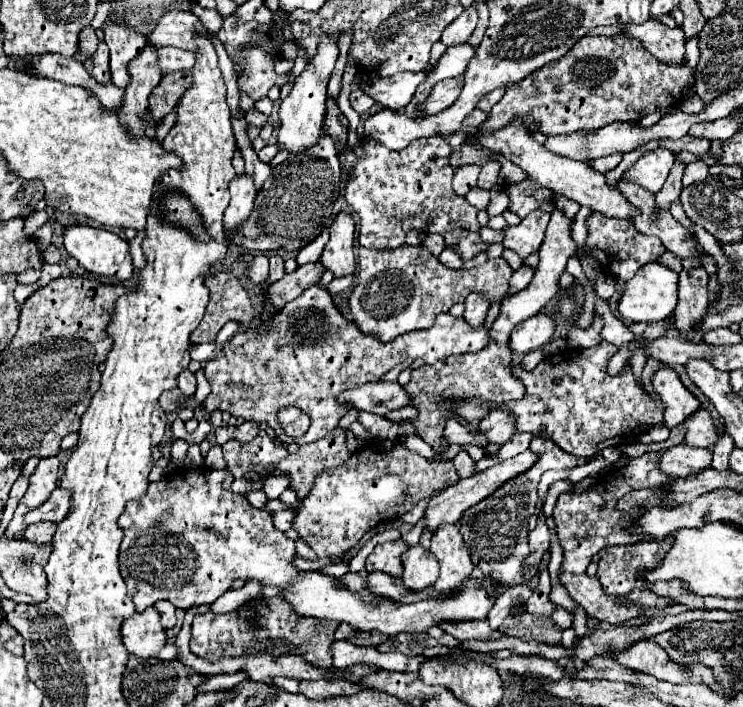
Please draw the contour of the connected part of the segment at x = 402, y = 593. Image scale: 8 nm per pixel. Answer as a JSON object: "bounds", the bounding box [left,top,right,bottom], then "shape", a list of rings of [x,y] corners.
{"bounds":[366,573,420,601],"shape":[[[366,573],[366,589],[374,595],[380,597],[392,597],[394,601],[420,601],[420,597],[416,597],[416,593],[408,593],[408,589],[404,589],[400,577],[392,577],[388,573]]]}

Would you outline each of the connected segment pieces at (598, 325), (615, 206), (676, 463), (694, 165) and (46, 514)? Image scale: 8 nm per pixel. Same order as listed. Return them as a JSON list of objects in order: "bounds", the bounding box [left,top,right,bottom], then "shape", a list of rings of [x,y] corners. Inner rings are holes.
[{"bounds":[568,319,602,349],"shape":[[[594,319],[590,329],[580,329],[580,327],[570,327],[568,331],[568,345],[570,347],[578,347],[578,349],[590,349],[596,347],[602,337],[600,337],[600,329],[602,329],[602,319]]]},{"bounds":[478,121,640,219],"shape":[[[512,121],[512,125],[506,125],[504,129],[492,133],[492,135],[480,135],[478,139],[480,147],[486,147],[494,153],[500,153],[502,157],[510,159],[512,163],[516,163],[532,181],[536,181],[538,185],[554,191],[556,195],[564,195],[568,199],[578,201],[580,205],[590,207],[592,211],[598,211],[606,217],[616,217],[616,219],[636,219],[640,215],[640,209],[636,205],[632,205],[618,189],[618,185],[608,185],[606,177],[590,167],[586,167],[586,163],[582,161],[572,161],[566,157],[560,157],[556,153],[548,153],[540,143],[536,143],[528,129],[524,129],[524,125],[520,125],[520,121]]]},{"bounds":[658,443,712,479],"shape":[[[680,443],[662,453],[658,469],[676,479],[676,477],[688,477],[692,473],[698,473],[700,469],[710,467],[710,461],[712,461],[710,449],[686,447],[684,443]]]},{"bounds":[684,159,708,185],"shape":[[[702,159],[692,161],[692,163],[686,165],[684,185],[692,185],[692,183],[696,183],[696,181],[702,181],[702,179],[706,179],[706,175],[708,175],[708,165],[706,165]]]},{"bounds":[24,487,68,525],"shape":[[[56,487],[52,491],[52,495],[36,509],[28,511],[24,515],[24,523],[30,525],[30,523],[38,523],[38,521],[62,521],[64,519],[64,513],[68,513],[68,493],[64,493],[60,487]]]}]

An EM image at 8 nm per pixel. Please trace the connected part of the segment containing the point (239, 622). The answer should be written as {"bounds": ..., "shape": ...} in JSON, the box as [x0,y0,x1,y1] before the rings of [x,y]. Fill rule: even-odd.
{"bounds":[190,597,336,667],"shape":[[[270,597],[270,599],[256,599],[248,605],[238,607],[232,613],[226,615],[216,615],[212,611],[204,615],[196,615],[192,621],[192,639],[190,639],[190,651],[196,653],[198,657],[206,661],[218,661],[222,657],[238,657],[244,655],[244,649],[252,645],[260,645],[260,641],[266,641],[268,637],[280,637],[288,641],[290,645],[296,645],[298,649],[292,653],[306,655],[306,661],[318,667],[332,667],[332,653],[330,653],[330,643],[334,641],[334,631],[336,623],[328,621],[312,621],[312,617],[300,617],[292,613],[290,605],[280,597]],[[320,623],[324,629],[320,633],[312,631],[312,625]]]}

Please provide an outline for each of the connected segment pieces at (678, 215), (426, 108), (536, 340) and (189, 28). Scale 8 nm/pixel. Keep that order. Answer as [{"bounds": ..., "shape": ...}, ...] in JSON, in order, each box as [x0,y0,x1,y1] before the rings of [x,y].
[{"bounds":[670,200,693,230],"shape":[[[679,200],[672,203],[670,213],[683,227],[687,228],[688,230],[691,229],[693,223],[687,218]]]},{"bounds":[416,77,462,115],"shape":[[[462,77],[440,81],[430,91],[428,99],[422,105],[418,105],[416,113],[418,115],[432,115],[432,113],[444,111],[448,105],[452,105],[452,101],[456,101],[456,97],[460,95],[460,89],[462,89]]]},{"bounds":[510,313,556,355],"shape":[[[538,313],[538,315],[518,323],[510,337],[512,353],[526,355],[534,349],[540,349],[542,345],[546,345],[552,339],[554,325],[556,325],[554,319],[548,317],[546,313]]]},{"bounds":[146,11,210,51],"shape":[[[170,11],[158,19],[156,27],[146,35],[146,43],[152,47],[168,47],[170,45],[170,47],[194,51],[196,49],[196,45],[192,41],[194,33],[204,33],[206,37],[210,37],[194,13]]]}]

